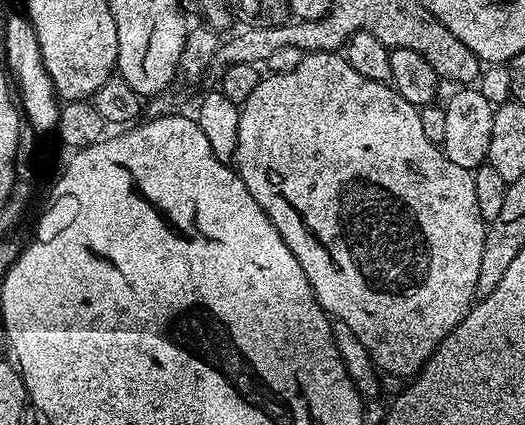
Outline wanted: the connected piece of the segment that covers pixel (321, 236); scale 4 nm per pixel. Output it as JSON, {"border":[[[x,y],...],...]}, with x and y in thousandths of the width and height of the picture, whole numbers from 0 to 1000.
{"border":[[[589,122],[564,162],[549,169],[516,169],[495,186],[490,212],[455,259],[451,296],[451,353],[444,393],[455,407],[459,428],[490,466],[490,485],[505,494],[512,522],[528,532],[528,551],[558,588],[558,607],[573,616],[581,654],[596,682],[600,706],[623,736],[625,746],[657,758],[710,842],[724,878],[752,882],[762,889],[789,887],[806,868],[806,856],[827,833],[842,800],[890,746],[909,706],[905,666],[916,645],[916,598],[924,588],[930,520],[909,485],[909,438],[899,398],[870,391],[855,381],[842,346],[819,329],[802,299],[802,268],[743,195],[710,193],[695,174],[680,174],[665,155],[659,129],[646,122]]]}

